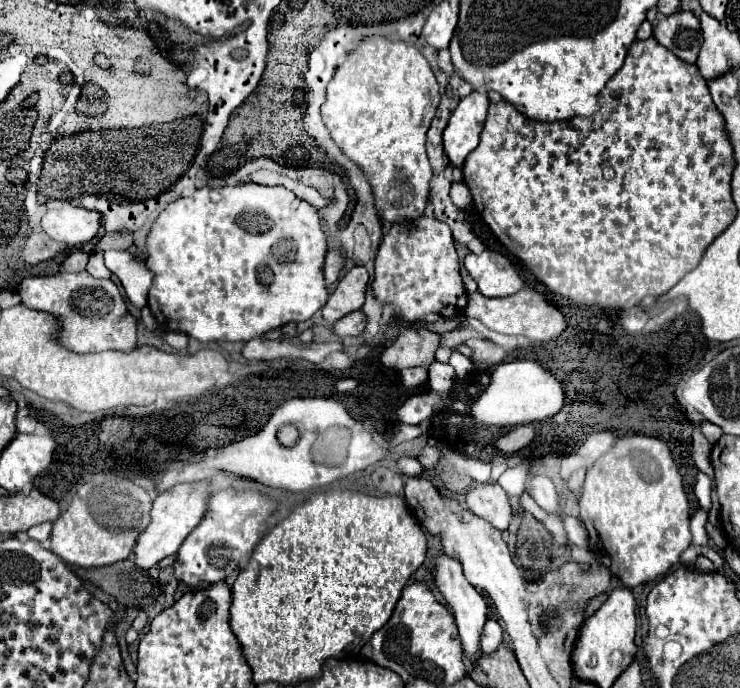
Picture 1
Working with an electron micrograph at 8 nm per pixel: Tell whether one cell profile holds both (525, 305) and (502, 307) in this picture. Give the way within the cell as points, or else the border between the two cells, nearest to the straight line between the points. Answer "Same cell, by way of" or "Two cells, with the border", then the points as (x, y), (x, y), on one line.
Same cell, by way of (512, 310)

